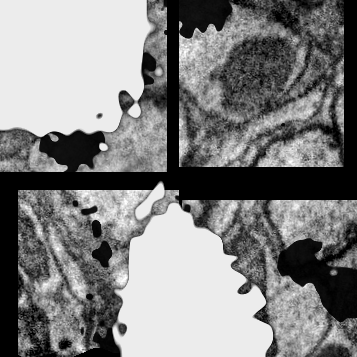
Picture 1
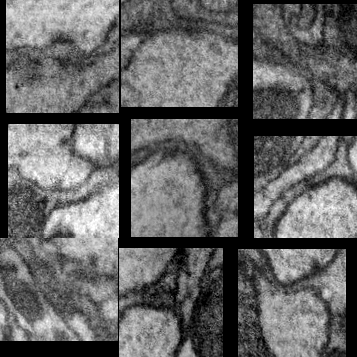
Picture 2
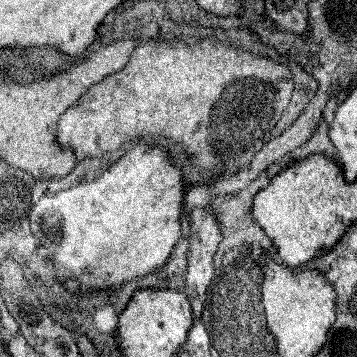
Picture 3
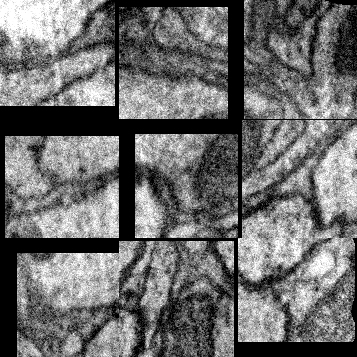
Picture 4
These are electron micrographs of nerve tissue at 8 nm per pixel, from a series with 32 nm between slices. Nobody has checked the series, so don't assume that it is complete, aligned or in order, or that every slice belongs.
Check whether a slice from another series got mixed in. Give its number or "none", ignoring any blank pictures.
none

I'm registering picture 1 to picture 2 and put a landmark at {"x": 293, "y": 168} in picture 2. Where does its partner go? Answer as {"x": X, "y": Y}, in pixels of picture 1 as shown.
{"x": 275, "y": 115}

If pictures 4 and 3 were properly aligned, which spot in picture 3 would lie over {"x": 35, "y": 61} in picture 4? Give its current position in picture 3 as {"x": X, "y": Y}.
{"x": 49, "y": 76}

